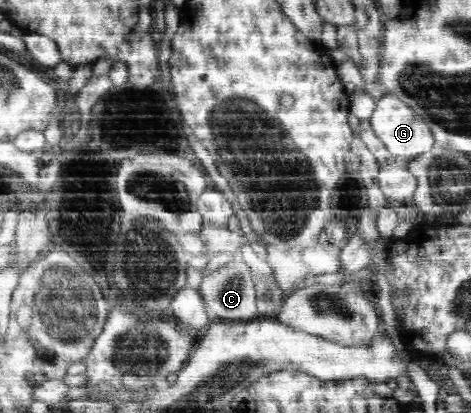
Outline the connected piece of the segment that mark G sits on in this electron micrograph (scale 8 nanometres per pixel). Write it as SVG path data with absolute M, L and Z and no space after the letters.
M386 94L377 99L369 121L376 137L380 137L380 141L394 159L407 162L433 150L435 139L432 137L431 128L407 103L394 94Z

